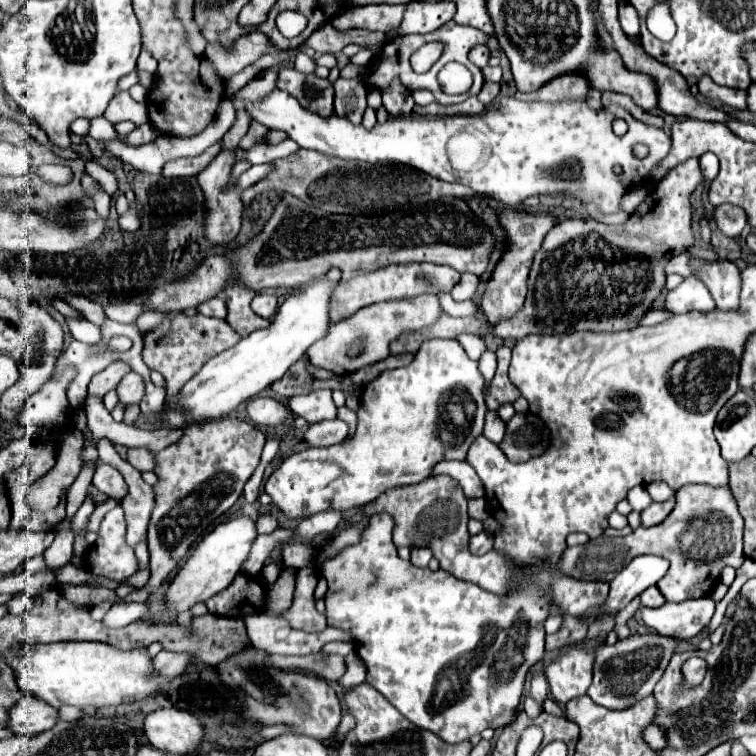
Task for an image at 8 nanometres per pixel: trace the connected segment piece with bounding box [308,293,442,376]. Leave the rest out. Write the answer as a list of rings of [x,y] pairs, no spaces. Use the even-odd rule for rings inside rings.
[[[424,293],[424,295],[402,299],[402,301],[400,299],[398,301],[382,301],[382,303],[362,307],[352,317],[330,325],[326,337],[316,341],[308,349],[310,363],[314,367],[318,367],[318,369],[326,369],[326,371],[330,371],[330,373],[337,376],[349,375],[356,369],[360,369],[360,367],[373,365],[384,359],[388,355],[388,345],[396,335],[400,335],[400,333],[404,333],[408,329],[416,331],[416,329],[428,327],[428,325],[432,325],[436,321],[436,317],[440,317],[440,313],[442,313],[442,307],[440,307],[436,295],[432,295],[432,293]],[[355,340],[362,340],[364,348],[358,356],[349,357],[348,350]]]

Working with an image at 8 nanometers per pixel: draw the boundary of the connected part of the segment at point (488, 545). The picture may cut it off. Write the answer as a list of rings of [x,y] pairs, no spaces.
[[[482,531],[478,535],[472,535],[470,537],[470,545],[468,545],[470,553],[472,555],[484,555],[484,553],[488,553],[492,549],[492,541],[494,541],[494,537],[490,533],[486,533],[486,531]]]

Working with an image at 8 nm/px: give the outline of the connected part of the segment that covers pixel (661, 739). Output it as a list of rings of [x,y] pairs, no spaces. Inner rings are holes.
[[[656,725],[648,726],[643,732],[643,740],[652,749],[661,749],[666,745],[665,731]]]

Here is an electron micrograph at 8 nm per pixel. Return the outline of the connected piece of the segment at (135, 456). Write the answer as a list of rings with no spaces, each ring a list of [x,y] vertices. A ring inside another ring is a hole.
[[[128,449],[128,463],[138,471],[152,471],[154,469],[154,455],[148,449]]]

